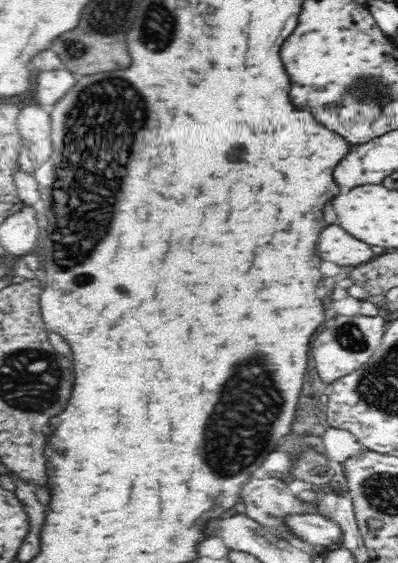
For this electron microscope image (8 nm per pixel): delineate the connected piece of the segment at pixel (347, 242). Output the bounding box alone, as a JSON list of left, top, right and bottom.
[318,224,376,267]

